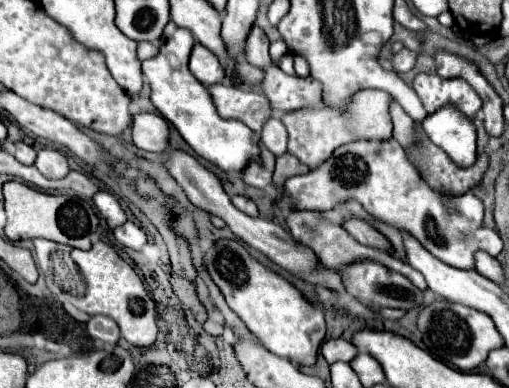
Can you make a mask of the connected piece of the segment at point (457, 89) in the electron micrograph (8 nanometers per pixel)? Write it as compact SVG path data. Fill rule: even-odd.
M418 74L414 78L414 90L428 114L438 110L438 106L444 106L446 102L454 102L468 118L472 118L482 106L482 98L462 78L440 78L438 74Z

